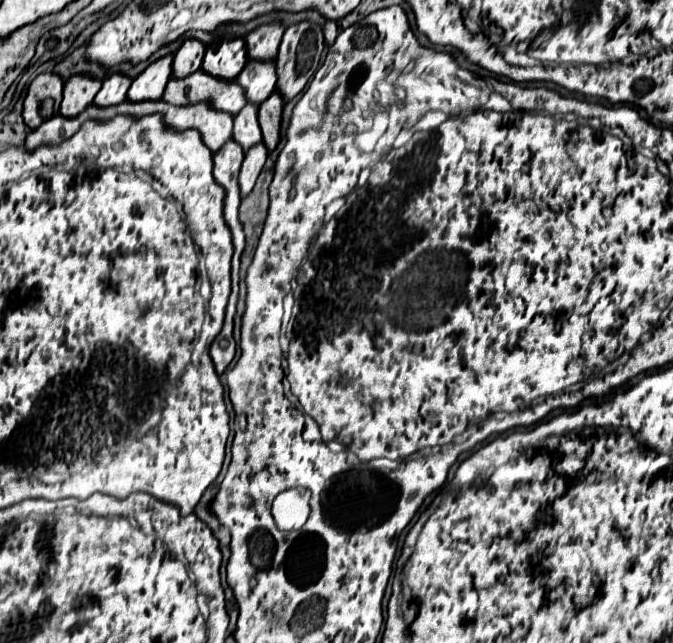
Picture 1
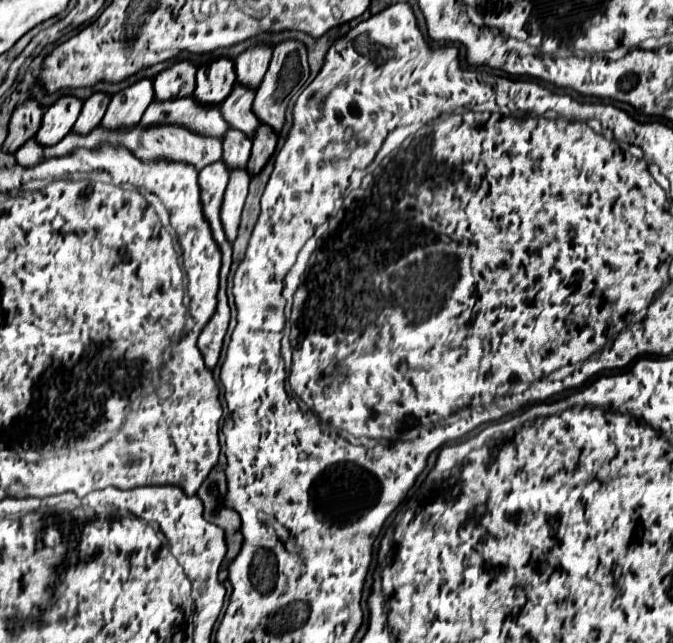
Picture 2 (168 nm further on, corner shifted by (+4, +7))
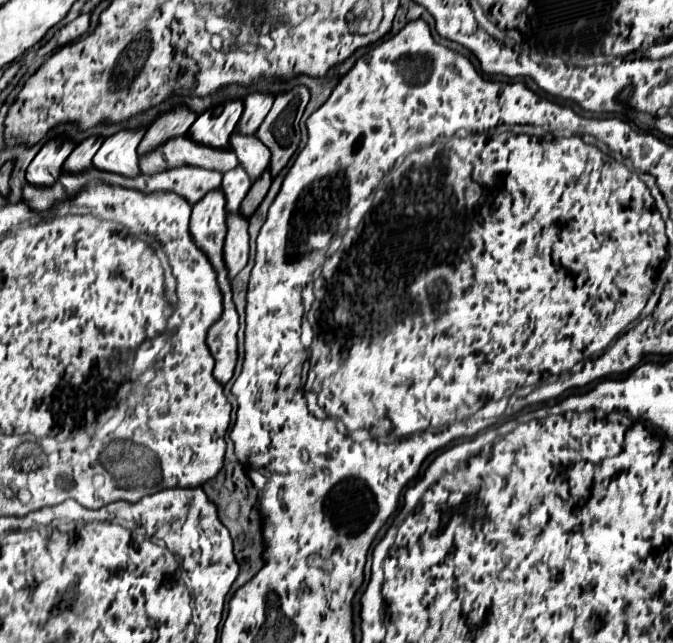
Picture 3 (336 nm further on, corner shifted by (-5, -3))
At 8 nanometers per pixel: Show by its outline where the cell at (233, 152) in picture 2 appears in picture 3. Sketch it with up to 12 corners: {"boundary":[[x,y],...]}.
{"boundary":[[244,170],[224,174],[222,192],[226,212],[240,208],[252,182]]}

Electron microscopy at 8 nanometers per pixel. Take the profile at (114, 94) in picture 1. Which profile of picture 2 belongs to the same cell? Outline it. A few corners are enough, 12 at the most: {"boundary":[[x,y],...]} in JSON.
{"boundary":[[95,92],[83,102],[73,126],[75,132],[91,132],[101,122],[111,96]]}

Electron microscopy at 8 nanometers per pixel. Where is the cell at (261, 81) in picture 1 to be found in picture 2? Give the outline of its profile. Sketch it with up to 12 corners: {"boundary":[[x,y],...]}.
{"boundary":[[237,82],[223,100],[227,124],[253,136],[255,88]]}

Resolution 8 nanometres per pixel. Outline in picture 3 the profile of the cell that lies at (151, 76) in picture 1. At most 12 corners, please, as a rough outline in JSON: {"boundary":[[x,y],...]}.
{"boundary":[[144,130],[106,138],[92,166],[134,178]]}

